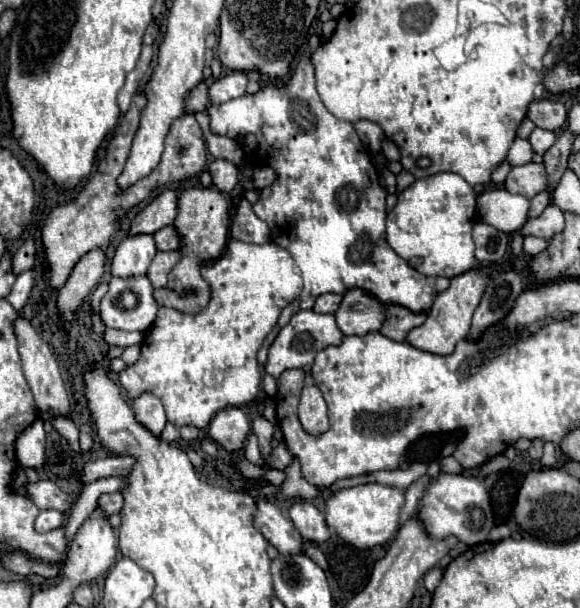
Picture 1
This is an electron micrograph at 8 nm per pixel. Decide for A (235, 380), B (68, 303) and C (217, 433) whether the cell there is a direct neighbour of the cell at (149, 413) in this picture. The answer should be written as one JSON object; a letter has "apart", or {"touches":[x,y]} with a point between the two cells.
{"A":{"touches":[158,399]},"B":"apart","C":"apart"}

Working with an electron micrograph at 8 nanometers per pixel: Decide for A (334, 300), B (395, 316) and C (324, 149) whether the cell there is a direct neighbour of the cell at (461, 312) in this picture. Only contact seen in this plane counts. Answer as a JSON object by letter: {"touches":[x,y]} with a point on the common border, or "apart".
{"A":"apart","B":{"touches":[416,326]},"C":{"touches":[438,293]}}

